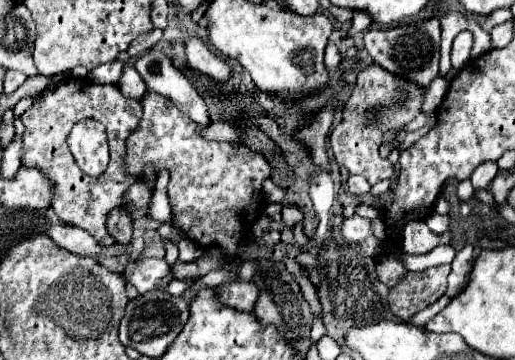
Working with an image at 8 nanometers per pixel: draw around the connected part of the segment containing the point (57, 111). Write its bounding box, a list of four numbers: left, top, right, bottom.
[20,77,142,245]

